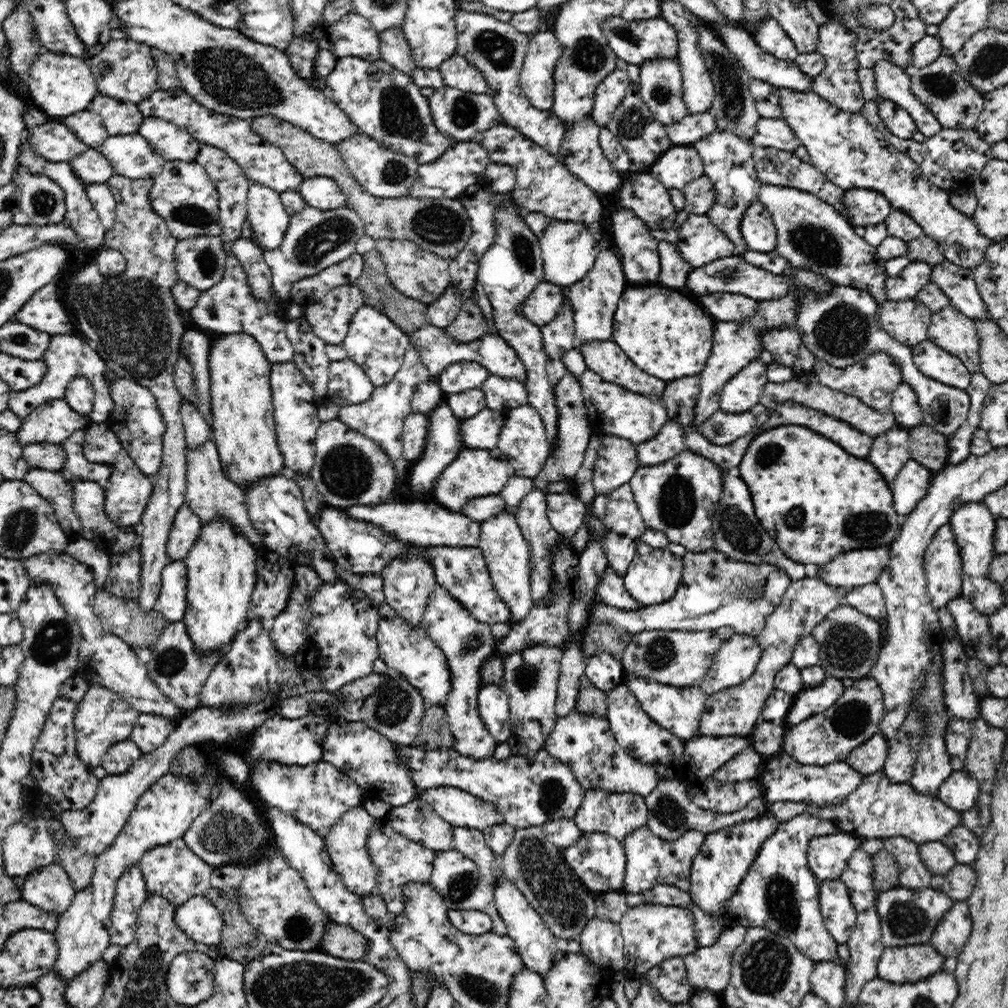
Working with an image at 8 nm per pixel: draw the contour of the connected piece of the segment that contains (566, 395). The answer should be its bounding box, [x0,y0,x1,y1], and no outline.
[532,371,595,495]

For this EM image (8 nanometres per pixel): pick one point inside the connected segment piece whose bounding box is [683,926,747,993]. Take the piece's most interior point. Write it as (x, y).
(709, 967)

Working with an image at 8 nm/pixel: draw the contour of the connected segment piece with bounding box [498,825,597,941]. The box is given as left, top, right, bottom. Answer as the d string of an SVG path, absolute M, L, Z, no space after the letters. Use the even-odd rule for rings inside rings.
M542 827L517 829L510 846L500 855L501 870L522 892L530 907L546 922L558 939L578 939L596 913L594 894L575 876L562 857L562 850L546 839Z

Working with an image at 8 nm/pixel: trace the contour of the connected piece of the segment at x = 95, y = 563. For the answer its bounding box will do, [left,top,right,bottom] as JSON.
[67,536,111,592]

